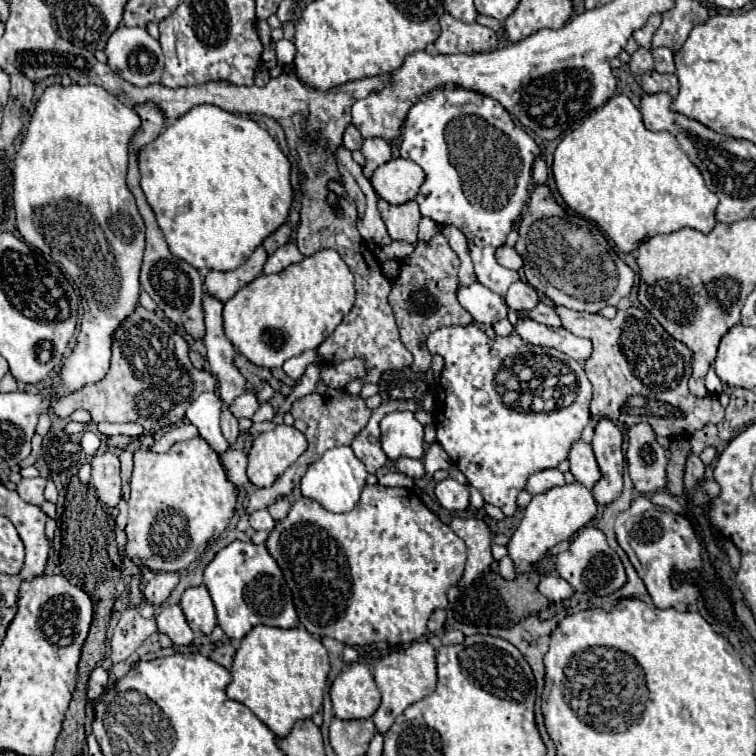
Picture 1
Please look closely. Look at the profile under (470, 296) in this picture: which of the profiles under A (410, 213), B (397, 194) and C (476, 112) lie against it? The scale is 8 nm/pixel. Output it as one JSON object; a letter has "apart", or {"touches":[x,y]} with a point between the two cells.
{"A":"apart","B":"apart","C":{"touches":[490,288]}}

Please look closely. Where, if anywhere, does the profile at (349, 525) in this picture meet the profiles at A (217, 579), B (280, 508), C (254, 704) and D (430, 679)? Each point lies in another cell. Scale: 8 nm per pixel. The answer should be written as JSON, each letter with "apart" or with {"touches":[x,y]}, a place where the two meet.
{"A":{"touches":[284,581]},"B":{"touches":[287,513]},"C":{"touches":[308,631]},"D":{"touches":[406,644]}}

